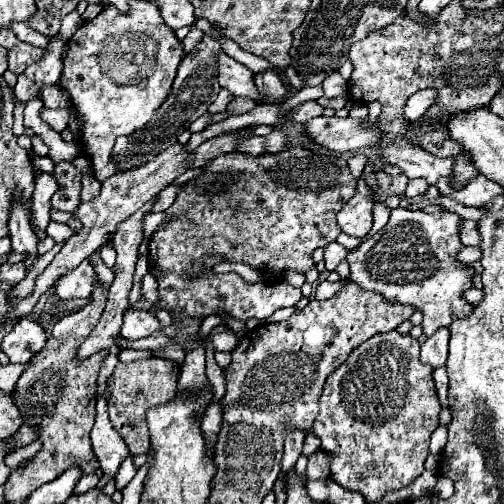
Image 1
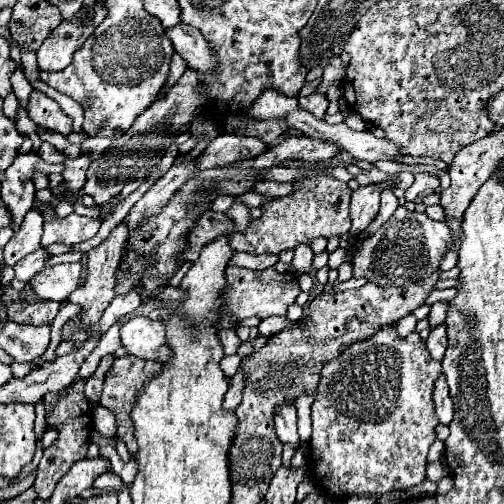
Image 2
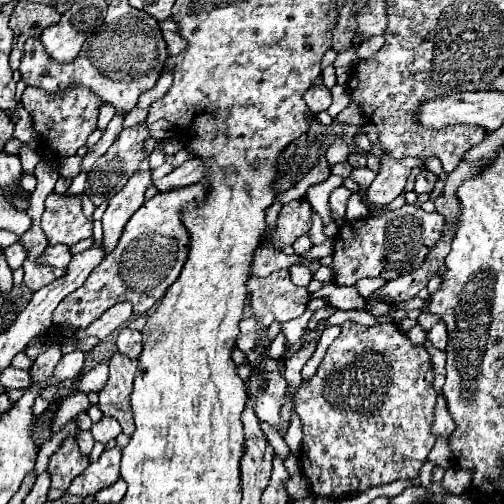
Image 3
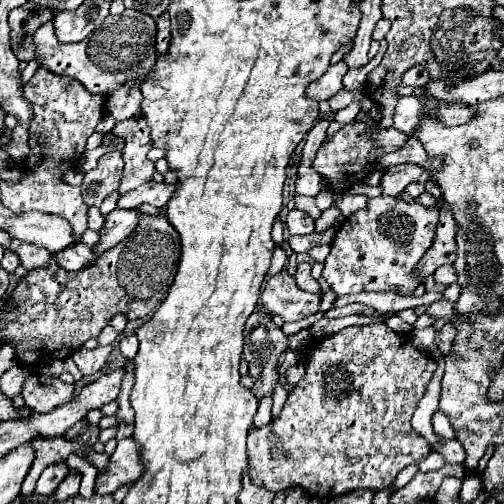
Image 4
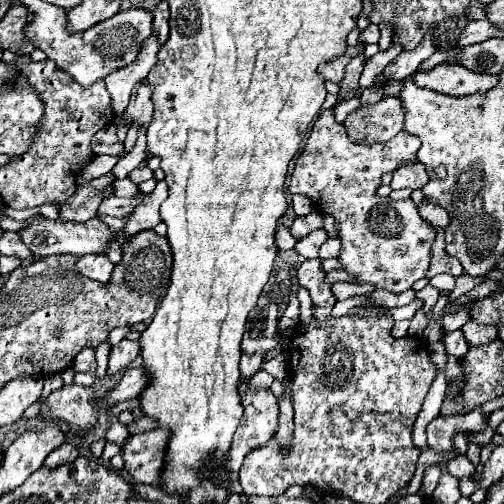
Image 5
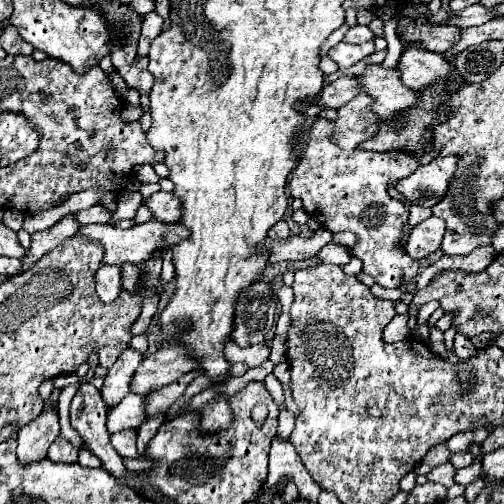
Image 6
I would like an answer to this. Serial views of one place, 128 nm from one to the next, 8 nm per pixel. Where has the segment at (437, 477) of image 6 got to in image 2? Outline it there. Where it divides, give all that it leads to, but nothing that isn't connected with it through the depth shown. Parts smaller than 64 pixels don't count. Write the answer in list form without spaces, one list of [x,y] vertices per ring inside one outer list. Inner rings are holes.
[[[440,374],[434,386],[434,404],[436,404],[436,416],[442,424],[450,424],[452,420],[452,400],[448,396],[448,384],[444,376]]]

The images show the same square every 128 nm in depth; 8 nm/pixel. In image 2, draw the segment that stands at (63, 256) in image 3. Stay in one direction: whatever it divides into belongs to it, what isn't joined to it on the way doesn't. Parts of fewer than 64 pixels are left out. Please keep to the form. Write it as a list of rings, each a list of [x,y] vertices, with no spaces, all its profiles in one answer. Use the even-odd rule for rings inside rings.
[[[40,248],[40,250],[36,250],[36,252],[32,252],[32,254],[28,254],[26,258],[22,258],[16,266],[14,266],[14,278],[16,280],[22,280],[22,282],[26,282],[26,280],[30,280],[36,272],[40,272],[42,268],[44,268],[44,260],[48,258],[48,254]]]

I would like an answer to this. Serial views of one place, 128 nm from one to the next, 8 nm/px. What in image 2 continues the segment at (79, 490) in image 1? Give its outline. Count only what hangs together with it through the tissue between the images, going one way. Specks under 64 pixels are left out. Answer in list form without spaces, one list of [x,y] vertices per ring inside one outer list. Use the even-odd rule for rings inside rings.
[[[104,473],[97,477],[94,481],[94,487],[98,489],[106,489],[118,494],[118,490],[126,486],[121,478],[116,474]]]

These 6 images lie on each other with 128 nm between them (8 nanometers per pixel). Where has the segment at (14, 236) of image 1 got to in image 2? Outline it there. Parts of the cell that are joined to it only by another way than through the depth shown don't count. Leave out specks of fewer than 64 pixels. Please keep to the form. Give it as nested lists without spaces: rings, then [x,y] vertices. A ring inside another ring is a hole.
[[[20,154],[14,164],[2,176],[2,200],[12,216],[10,228],[20,230],[26,212],[34,204],[34,174],[62,173],[62,164],[44,162],[38,154]]]

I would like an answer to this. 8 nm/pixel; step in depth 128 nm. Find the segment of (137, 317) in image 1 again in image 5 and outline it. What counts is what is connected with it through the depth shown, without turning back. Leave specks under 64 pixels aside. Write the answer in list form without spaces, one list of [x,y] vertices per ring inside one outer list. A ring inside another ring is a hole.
[[[122,340],[120,344],[112,346],[110,350],[110,364],[108,364],[108,374],[116,374],[120,370],[124,370],[134,358],[140,354],[139,342],[134,340]]]

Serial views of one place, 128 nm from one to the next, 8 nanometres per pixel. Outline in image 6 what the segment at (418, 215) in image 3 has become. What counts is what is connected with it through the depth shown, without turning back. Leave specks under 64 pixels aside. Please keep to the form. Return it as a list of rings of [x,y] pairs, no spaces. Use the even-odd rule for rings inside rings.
[[[318,118],[310,126],[300,160],[292,170],[290,196],[300,198],[306,212],[308,206],[312,206],[312,216],[330,232],[356,234],[358,242],[352,246],[352,256],[362,260],[362,272],[370,274],[376,284],[384,288],[402,288],[418,274],[420,260],[408,256],[406,246],[400,244],[402,228],[408,222],[408,208],[400,200],[390,198],[386,188],[393,179],[405,178],[415,172],[419,167],[418,156],[408,150],[344,152],[332,136],[332,120]]]

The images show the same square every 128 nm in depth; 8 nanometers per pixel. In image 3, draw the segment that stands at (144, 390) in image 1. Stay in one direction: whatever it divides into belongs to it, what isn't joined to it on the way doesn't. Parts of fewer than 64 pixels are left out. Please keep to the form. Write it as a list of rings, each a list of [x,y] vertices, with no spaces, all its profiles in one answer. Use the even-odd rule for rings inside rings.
[[[116,352],[110,360],[110,378],[104,384],[104,388],[98,392],[100,396],[100,410],[108,416],[114,416],[122,432],[126,436],[132,436],[134,424],[132,424],[132,410],[130,410],[130,394],[134,386],[134,374],[138,368],[138,360],[132,360],[120,352]]]

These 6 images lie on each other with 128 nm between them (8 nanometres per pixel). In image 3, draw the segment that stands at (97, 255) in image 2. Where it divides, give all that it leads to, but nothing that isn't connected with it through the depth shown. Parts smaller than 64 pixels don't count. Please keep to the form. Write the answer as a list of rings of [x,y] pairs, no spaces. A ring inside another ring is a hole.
[[[142,160],[138,172],[128,180],[128,184],[120,192],[116,192],[116,196],[112,196],[108,200],[108,208],[102,216],[102,228],[104,228],[102,250],[104,250],[104,256],[108,256],[116,248],[120,234],[124,230],[124,224],[142,206],[144,192],[150,184],[152,184],[150,166],[148,166],[148,160]]]

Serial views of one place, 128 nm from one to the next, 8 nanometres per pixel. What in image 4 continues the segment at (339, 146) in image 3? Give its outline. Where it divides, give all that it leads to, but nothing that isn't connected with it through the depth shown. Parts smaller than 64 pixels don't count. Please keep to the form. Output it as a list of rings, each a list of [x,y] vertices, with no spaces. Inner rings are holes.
[[[353,101],[348,106],[335,113],[335,120],[343,125],[353,123],[360,111],[360,108],[361,106],[359,101]]]

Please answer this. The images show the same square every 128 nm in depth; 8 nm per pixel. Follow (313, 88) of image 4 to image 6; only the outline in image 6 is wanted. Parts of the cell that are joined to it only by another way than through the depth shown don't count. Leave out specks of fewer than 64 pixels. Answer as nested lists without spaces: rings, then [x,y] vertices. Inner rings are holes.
[[[340,42],[328,52],[328,56],[338,64],[338,70],[346,70],[346,68],[354,66],[356,62],[360,62],[362,58],[366,58],[372,52],[374,52],[374,42],[364,42],[364,44]]]

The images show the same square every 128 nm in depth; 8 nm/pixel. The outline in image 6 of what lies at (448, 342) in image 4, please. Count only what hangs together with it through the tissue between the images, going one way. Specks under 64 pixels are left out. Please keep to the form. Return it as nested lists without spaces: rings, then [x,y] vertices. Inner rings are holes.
[[[456,334],[452,352],[454,352],[460,360],[466,360],[466,358],[472,356],[472,352],[476,352],[476,346],[474,346],[474,344],[464,336],[464,334]]]

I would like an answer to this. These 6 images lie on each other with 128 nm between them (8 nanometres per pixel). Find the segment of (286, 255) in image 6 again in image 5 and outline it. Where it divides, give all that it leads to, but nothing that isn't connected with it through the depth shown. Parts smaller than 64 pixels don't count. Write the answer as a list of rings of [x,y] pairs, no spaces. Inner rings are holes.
[[[324,228],[314,230],[314,232],[310,232],[306,238],[298,240],[296,252],[302,254],[304,258],[318,258],[318,250],[320,250],[320,246],[326,242],[326,238],[328,238],[328,234],[326,234]]]

